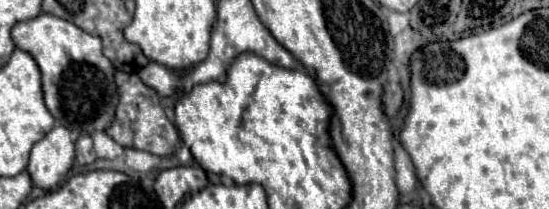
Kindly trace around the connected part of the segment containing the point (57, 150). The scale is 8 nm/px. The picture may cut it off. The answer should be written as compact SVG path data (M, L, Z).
M55 126L45 138L41 138L29 154L27 172L33 186L51 190L67 176L69 168L75 162L75 146L69 138L69 130Z

